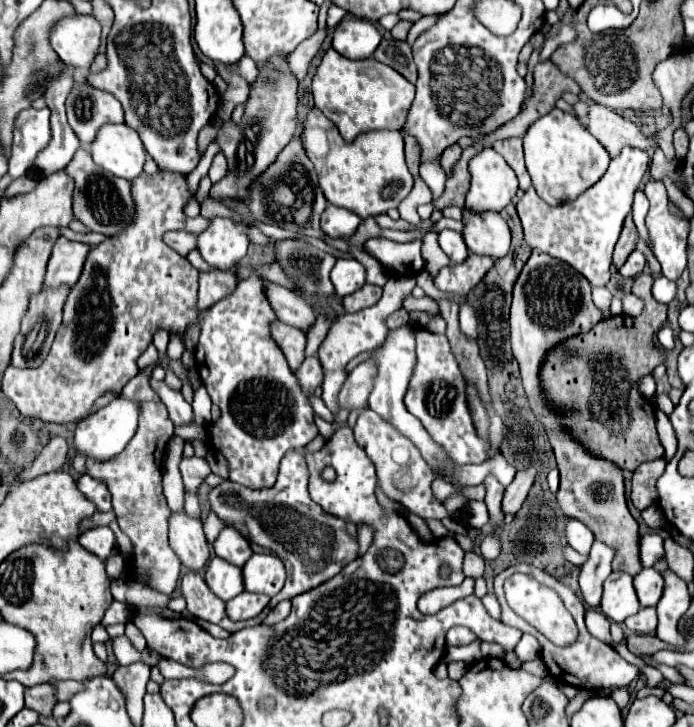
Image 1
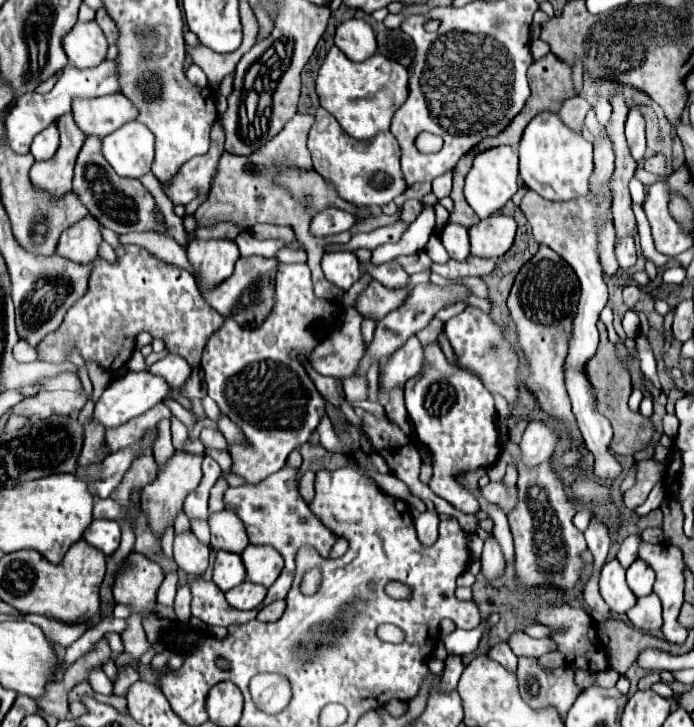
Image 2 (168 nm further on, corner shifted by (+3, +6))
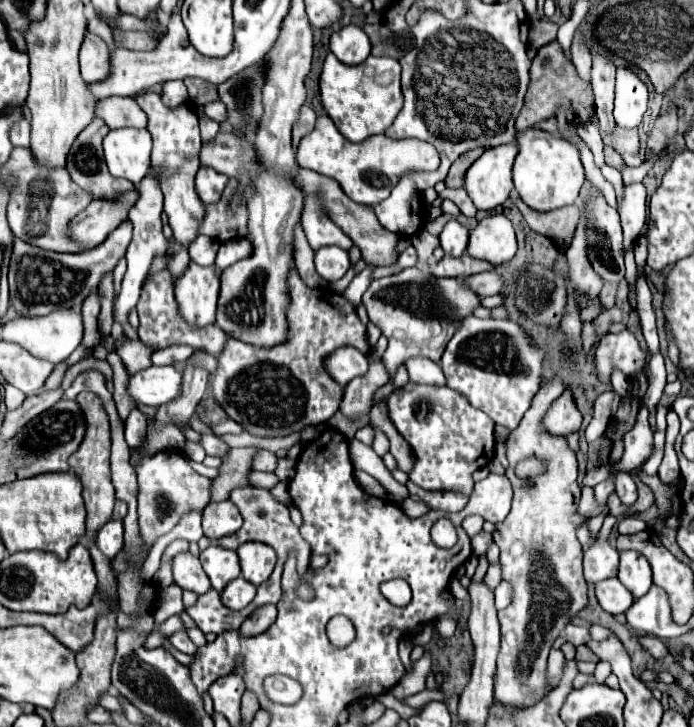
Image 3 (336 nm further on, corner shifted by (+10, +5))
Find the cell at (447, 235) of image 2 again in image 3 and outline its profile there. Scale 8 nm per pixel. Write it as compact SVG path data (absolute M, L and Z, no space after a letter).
M450 219L440 233L440 247L444 249L446 255L460 257L466 251L466 245L468 245L468 229L460 225L456 219Z

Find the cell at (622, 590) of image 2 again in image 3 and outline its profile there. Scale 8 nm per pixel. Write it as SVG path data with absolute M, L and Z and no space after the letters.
M618 577L598 581L594 589L596 589L596 599L602 605L602 609L612 615L626 613L628 607L634 603L632 593L618 581Z

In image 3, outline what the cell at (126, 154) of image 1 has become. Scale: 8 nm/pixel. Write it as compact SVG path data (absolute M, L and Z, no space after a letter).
M134 127L114 129L104 137L104 157L110 173L114 177L128 179L134 185L138 185L150 169L150 149L152 149L152 139L148 129L134 129Z

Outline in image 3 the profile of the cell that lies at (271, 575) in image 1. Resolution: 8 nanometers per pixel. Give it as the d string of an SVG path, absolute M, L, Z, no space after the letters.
M244 543L238 549L238 557L242 567L242 577L254 585L264 583L276 565L276 553L266 543Z

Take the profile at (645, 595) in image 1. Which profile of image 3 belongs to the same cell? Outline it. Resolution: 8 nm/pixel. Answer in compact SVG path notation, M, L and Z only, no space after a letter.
M622 551L618 579L634 595L634 599L642 597L652 587L652 571L646 557L638 551Z

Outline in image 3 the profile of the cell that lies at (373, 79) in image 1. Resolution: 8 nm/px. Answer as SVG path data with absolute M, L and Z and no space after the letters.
M328 53L320 75L320 99L340 133L348 141L360 143L370 135L384 133L402 109L400 79L401 65L396 59L370 55L364 63L352 67L340 63L336 55Z

